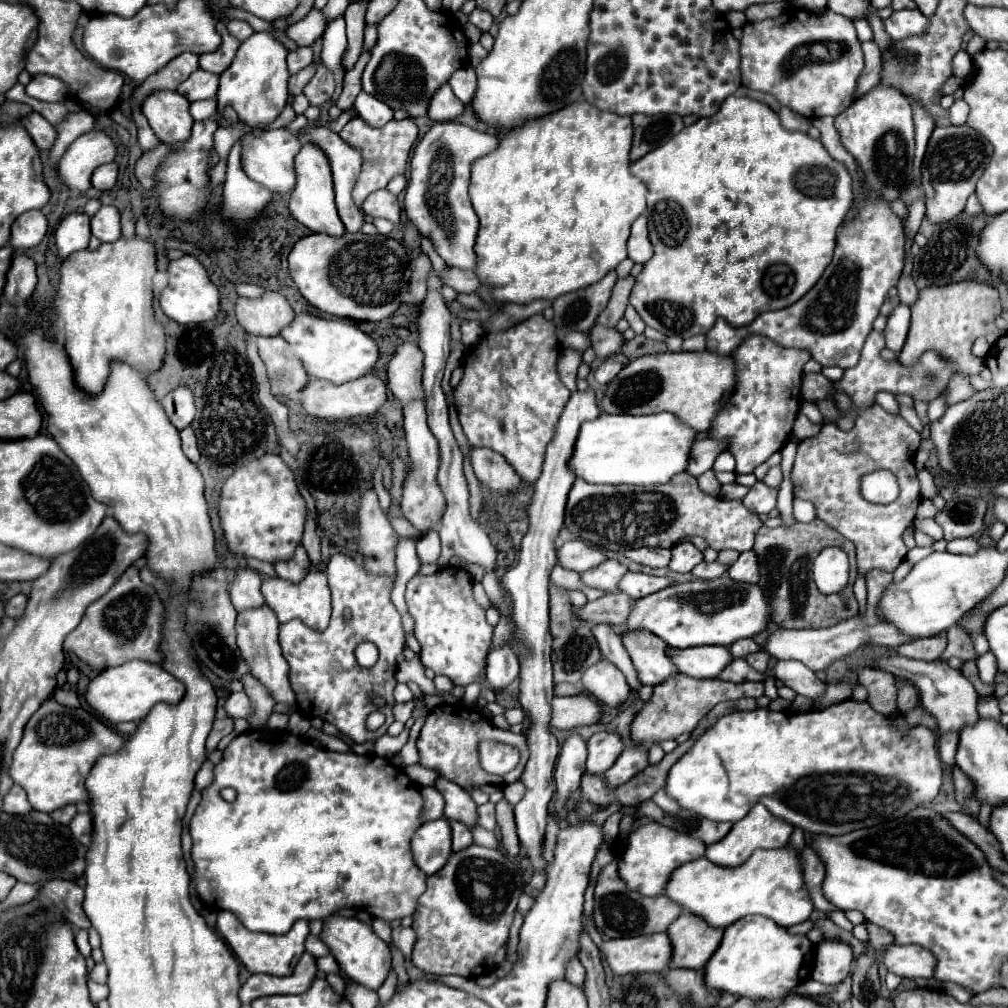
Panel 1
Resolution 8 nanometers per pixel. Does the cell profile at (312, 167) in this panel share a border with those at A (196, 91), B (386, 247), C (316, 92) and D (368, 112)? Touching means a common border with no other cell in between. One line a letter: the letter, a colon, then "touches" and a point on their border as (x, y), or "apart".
A: apart
B: touches (328, 234)
C: apart
D: apart

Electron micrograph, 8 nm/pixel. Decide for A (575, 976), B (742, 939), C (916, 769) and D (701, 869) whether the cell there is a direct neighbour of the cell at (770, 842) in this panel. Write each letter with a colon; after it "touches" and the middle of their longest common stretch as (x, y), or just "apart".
A: apart
B: apart
C: touches (769, 813)
D: touches (744, 861)

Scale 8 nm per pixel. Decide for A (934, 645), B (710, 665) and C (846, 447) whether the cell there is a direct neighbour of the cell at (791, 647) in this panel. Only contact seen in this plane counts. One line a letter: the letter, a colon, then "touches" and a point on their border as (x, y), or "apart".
A: touches (902, 643)
B: apart
C: touches (881, 569)

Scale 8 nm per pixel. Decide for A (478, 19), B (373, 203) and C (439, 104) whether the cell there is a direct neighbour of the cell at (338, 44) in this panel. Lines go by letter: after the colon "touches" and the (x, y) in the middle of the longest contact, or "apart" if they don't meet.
A: apart
B: apart
C: apart

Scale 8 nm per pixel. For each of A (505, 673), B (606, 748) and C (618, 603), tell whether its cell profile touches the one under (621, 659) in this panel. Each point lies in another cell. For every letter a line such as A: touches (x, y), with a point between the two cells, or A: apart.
A: apart
B: apart
C: touches (605, 623)

